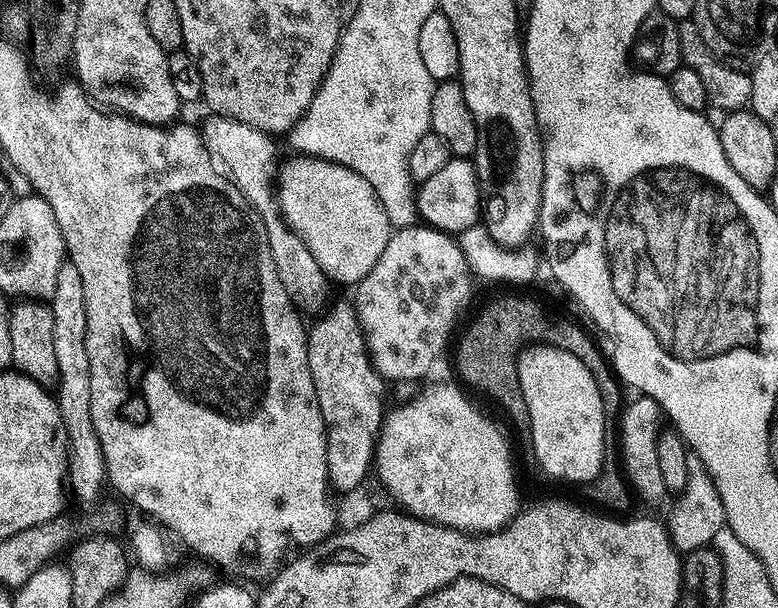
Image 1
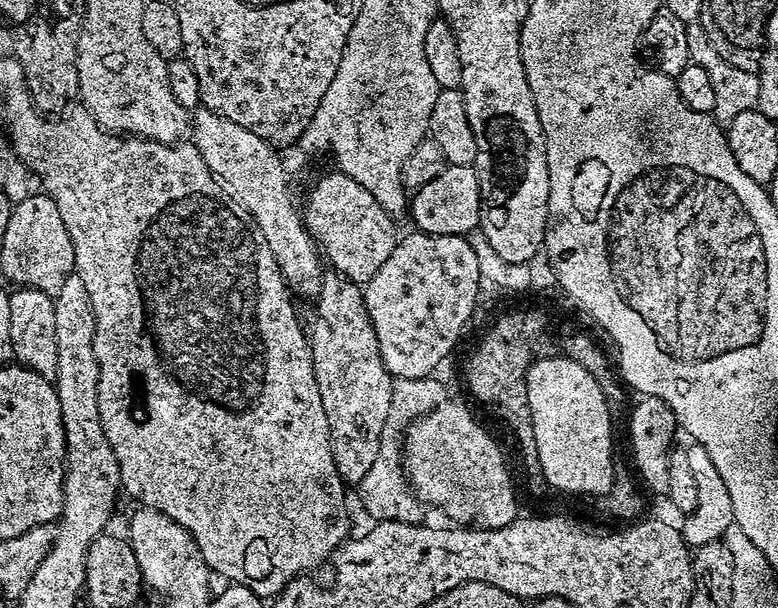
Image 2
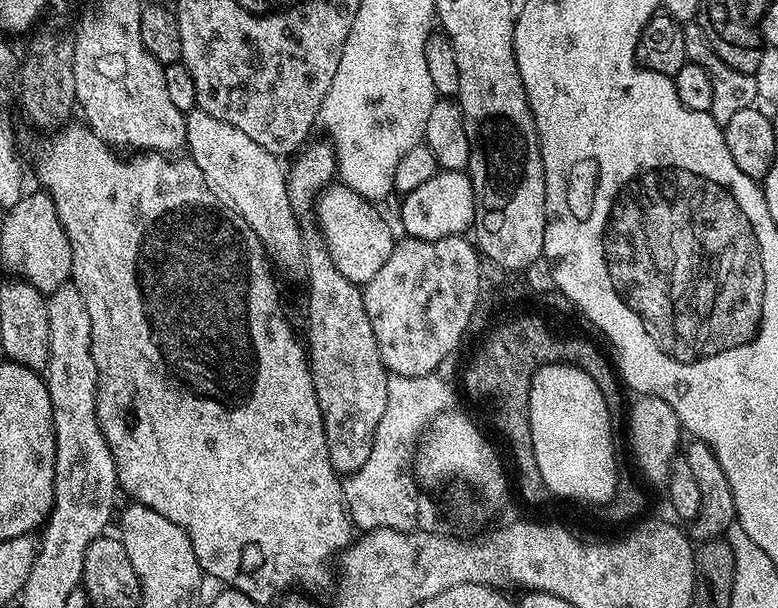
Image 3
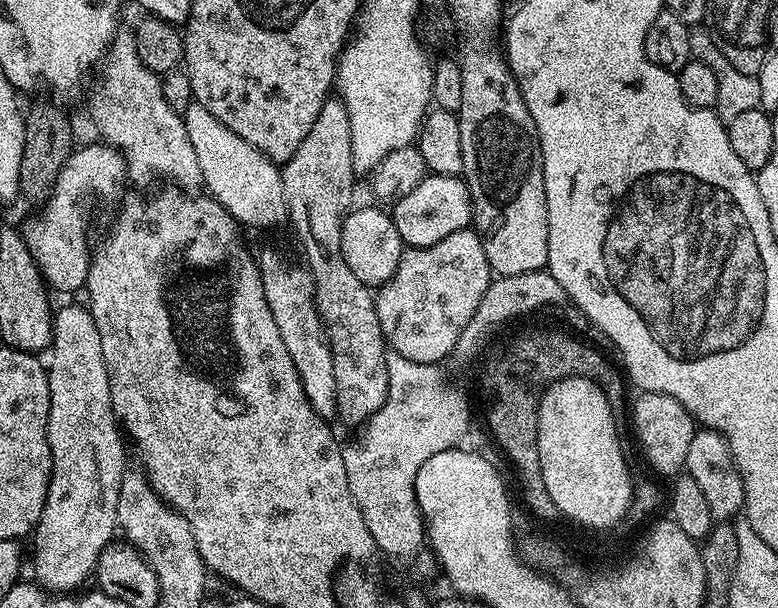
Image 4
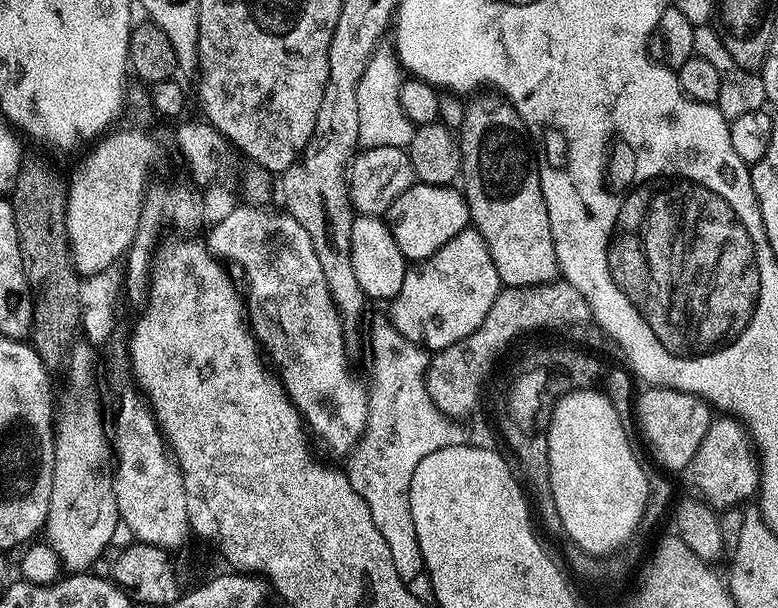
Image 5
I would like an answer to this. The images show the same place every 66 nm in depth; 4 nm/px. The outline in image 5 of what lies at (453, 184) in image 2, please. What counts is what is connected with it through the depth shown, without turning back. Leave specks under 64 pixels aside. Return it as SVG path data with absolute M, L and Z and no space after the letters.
M416 182L388 208L386 223L390 234L394 234L394 242L398 242L398 250L402 250L405 261L415 262L430 258L430 254L442 250L450 238L469 227L470 217L464 193L459 187Z

